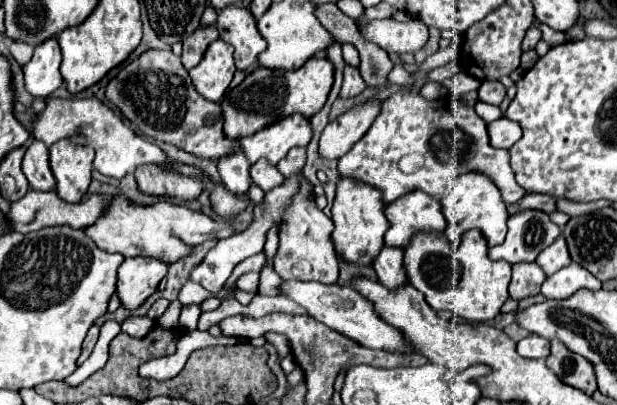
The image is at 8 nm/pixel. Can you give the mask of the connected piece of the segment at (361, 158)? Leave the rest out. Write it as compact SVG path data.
M446 48L426 58L418 74L414 74L414 83L405 86L404 94L394 94L380 106L380 114L368 132L352 146L350 152L338 160L340 176L380 188L384 206L414 190L422 190L428 196L440 200L444 196L446 182L462 176L464 172L486 174L498 186L506 204L512 204L526 194L514 178L508 150L490 146L486 122L474 112L474 108L454 106L454 110L436 110L436 104L424 100L420 95L421 88L427 83L426 74L459 56L460 51Z

